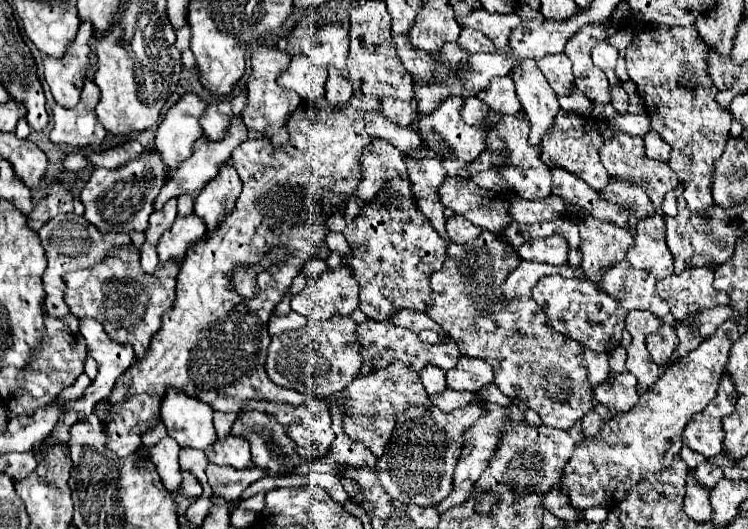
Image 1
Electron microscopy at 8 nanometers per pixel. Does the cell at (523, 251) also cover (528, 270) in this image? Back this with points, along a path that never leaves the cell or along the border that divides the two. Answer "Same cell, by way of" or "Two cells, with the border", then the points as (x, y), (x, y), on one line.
Two cells, with the border (523, 260), (544, 262), (555, 266), (565, 265), (568, 262)

